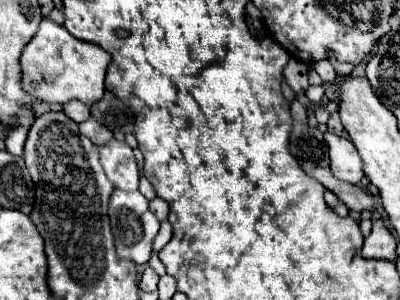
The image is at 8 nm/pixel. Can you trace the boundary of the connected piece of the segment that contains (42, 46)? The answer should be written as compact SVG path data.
M43 18L39 24L39 32L25 46L21 56L23 88L35 100L43 100L51 104L81 100L87 106L91 106L105 92L103 80L105 80L105 70L109 62L111 62L111 56L103 52L103 48L91 42L77 40L63 26L55 24L51 18Z

